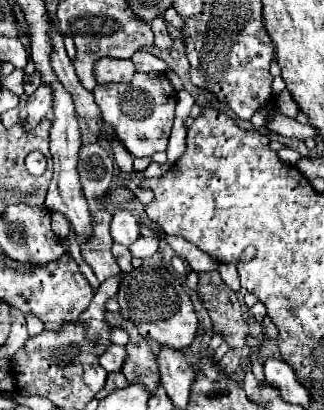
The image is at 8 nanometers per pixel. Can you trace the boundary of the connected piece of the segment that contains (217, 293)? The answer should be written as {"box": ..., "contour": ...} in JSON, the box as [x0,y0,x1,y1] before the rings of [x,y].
{"box":[199,271,249,349],"contour":[[[219,271],[199,273],[199,297],[209,311],[213,331],[223,333],[231,349],[245,347],[245,335],[249,333],[249,327],[241,317],[237,293],[223,283]]]}

